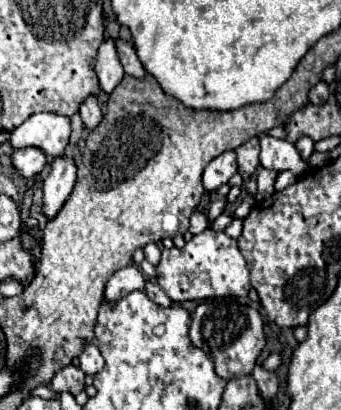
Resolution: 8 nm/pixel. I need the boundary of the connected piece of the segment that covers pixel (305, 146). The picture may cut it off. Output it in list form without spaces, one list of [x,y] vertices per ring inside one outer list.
[[[301,136],[301,140],[295,142],[295,148],[297,148],[297,152],[301,154],[301,158],[303,158],[305,162],[309,162],[309,158],[311,158],[311,154],[313,154],[313,150],[315,150],[315,142],[309,140],[309,136]]]

